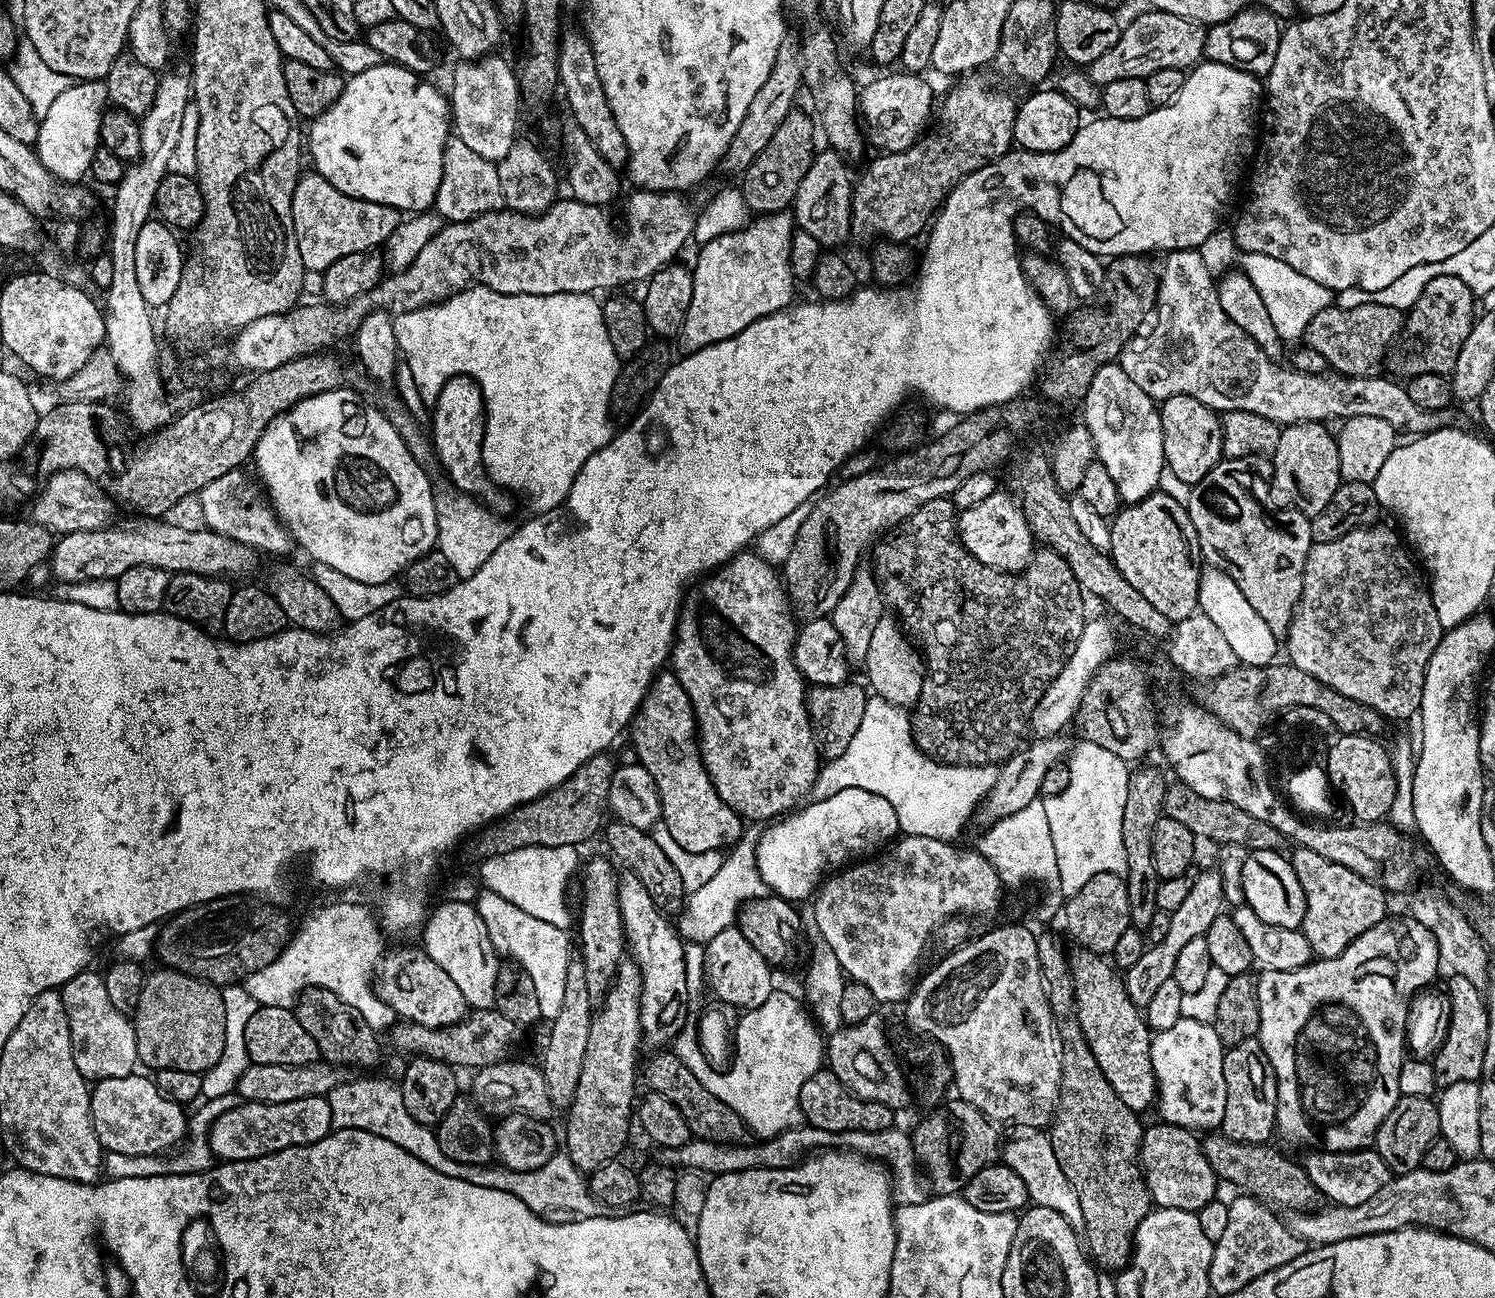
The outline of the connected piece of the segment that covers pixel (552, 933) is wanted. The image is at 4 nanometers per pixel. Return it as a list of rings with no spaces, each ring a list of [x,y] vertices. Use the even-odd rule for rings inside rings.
[[[485,888],[477,893],[474,907],[485,923],[487,934],[490,935],[491,944],[495,946],[497,953],[501,957],[508,956],[519,962],[517,965],[521,971],[531,978],[541,1017],[546,1020],[557,1017],[563,1003],[563,991],[566,990],[570,959],[565,931],[550,922],[539,921],[538,918],[523,913],[512,902]]]

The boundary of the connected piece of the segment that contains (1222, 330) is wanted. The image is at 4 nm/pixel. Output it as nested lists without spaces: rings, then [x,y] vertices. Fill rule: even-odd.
[[[1183,248],[1181,252],[1167,253],[1163,260],[1164,269],[1161,267],[1158,272],[1160,285],[1154,309],[1156,332],[1145,331],[1133,336],[1131,344],[1127,344],[1118,357],[1120,369],[1128,375],[1130,382],[1135,382],[1153,400],[1162,402],[1171,396],[1189,396],[1198,398],[1198,402],[1220,414],[1246,410],[1250,414],[1262,414],[1262,418],[1270,418],[1270,422],[1281,426],[1302,422],[1332,422],[1332,419],[1343,422],[1350,418],[1382,418],[1382,422],[1390,422],[1397,433],[1409,432],[1407,435],[1412,438],[1445,427],[1444,412],[1422,410],[1422,406],[1411,400],[1407,387],[1387,375],[1319,376],[1298,372],[1291,366],[1279,368],[1279,363],[1273,362],[1245,332],[1238,330],[1238,326],[1226,318],[1222,302],[1218,302],[1217,281],[1212,272],[1206,270],[1206,262],[1202,262],[1199,250]]]

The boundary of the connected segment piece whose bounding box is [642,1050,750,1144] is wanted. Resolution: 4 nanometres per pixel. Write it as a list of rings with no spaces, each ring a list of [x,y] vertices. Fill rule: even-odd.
[[[675,1051],[657,1052],[660,1053],[650,1057],[648,1065],[644,1070],[642,1068],[643,1079],[644,1076],[648,1079],[647,1087],[651,1091],[670,1098],[670,1102],[674,1102],[674,1106],[682,1110],[682,1118],[686,1118],[686,1126],[690,1126],[695,1139],[719,1144],[743,1144],[749,1139],[750,1133],[744,1124],[744,1119],[734,1114],[734,1110],[730,1110],[730,1106],[726,1106],[722,1098],[714,1098],[714,1094],[710,1094],[710,1090],[706,1090],[706,1086],[702,1086],[702,1082],[698,1082],[692,1071],[677,1058]]]

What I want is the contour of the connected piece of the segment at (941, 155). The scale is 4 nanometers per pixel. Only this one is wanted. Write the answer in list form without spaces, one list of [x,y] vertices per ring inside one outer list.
[[[968,74],[956,82],[961,84],[954,85],[941,104],[939,101],[934,123],[915,144],[901,152],[876,154],[860,180],[858,176],[852,189],[853,237],[911,242],[929,227],[945,196],[958,181],[979,168],[989,167],[1013,147],[1017,97],[1003,96],[988,88],[987,78],[980,75],[984,74]]]

